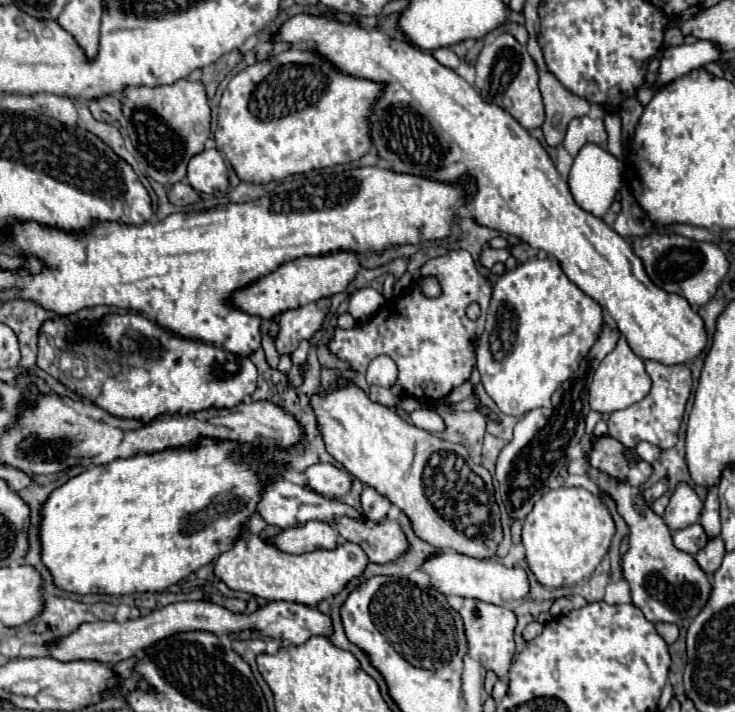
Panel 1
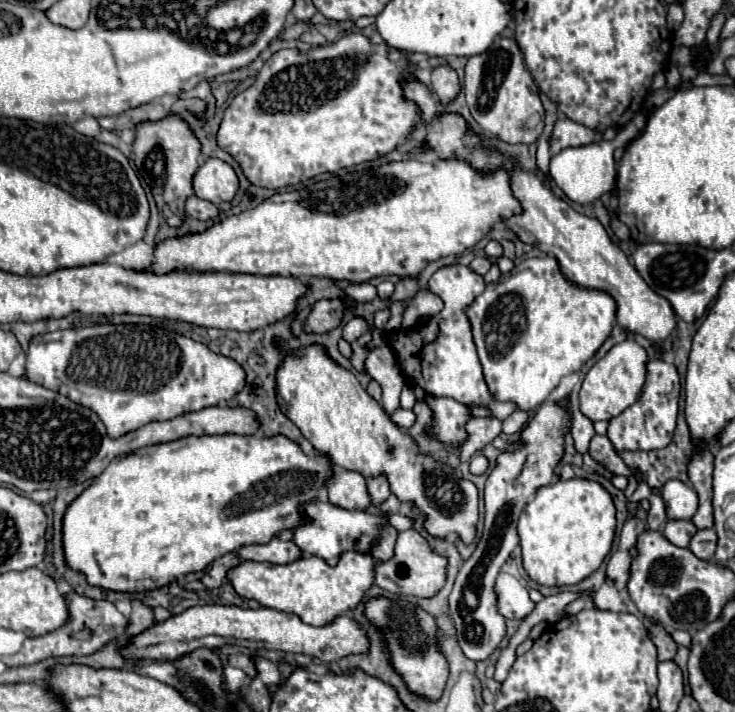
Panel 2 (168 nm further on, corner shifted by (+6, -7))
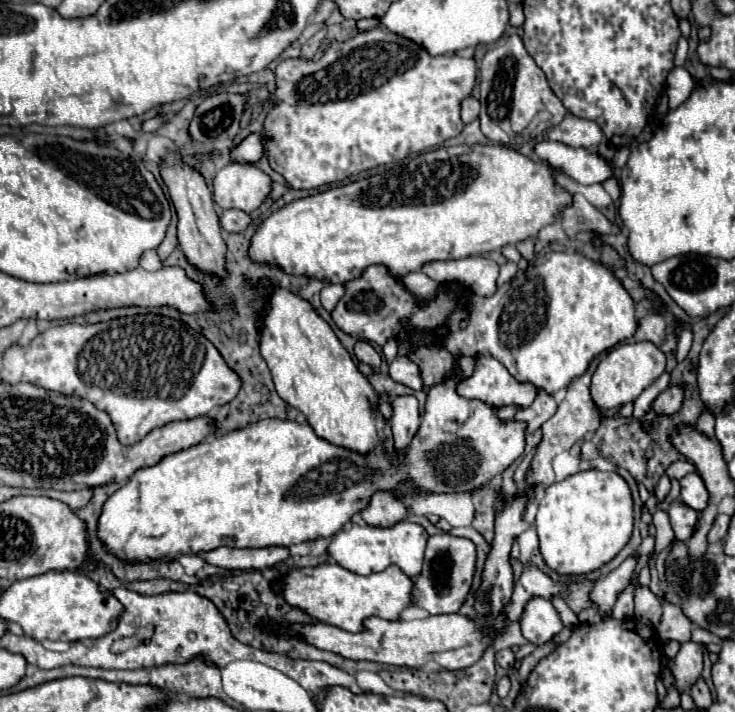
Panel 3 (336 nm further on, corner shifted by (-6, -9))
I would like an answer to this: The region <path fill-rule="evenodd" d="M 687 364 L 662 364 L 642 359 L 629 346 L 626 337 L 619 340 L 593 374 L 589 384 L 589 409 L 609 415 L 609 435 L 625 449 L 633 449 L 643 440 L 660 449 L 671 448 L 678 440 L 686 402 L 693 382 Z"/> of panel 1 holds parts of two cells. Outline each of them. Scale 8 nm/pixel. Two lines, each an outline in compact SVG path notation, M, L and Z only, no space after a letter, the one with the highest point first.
M619 335L616 347L604 357L593 374L592 383L589 384L589 409L611 415L612 412L625 410L640 402L650 392L651 387L652 380L646 373L645 359L635 354L626 337Z
M645 359L645 367L652 380L650 392L633 406L609 415L609 435L625 446L625 449L632 450L643 440L660 449L671 448L678 440L678 429L683 421L684 408L691 395L693 387L691 371L687 364L667 365L650 359Z

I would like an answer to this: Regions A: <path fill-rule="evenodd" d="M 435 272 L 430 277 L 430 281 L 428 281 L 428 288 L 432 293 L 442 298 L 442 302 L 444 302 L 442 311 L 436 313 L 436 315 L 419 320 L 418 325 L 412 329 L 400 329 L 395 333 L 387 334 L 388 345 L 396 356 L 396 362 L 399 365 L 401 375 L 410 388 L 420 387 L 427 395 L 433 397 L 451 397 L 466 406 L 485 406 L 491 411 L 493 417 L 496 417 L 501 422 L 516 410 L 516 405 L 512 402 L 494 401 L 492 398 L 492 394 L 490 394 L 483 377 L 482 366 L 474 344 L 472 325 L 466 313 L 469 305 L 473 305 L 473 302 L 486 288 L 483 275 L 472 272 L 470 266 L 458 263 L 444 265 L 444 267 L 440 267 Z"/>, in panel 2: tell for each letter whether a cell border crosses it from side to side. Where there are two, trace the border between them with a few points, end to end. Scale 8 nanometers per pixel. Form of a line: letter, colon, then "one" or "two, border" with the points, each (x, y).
A: one

